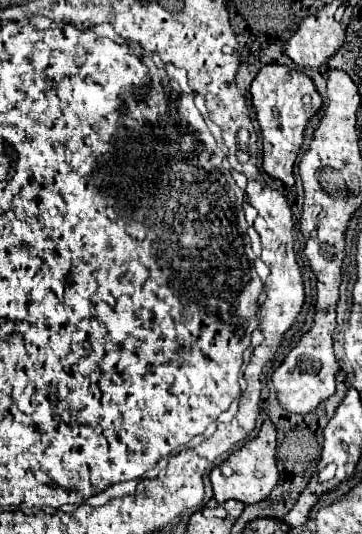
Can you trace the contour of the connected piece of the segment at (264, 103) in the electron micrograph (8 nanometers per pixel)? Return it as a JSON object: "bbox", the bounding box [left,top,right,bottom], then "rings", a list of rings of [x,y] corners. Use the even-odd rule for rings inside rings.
{"bbox":[251,64,323,186],"rings":[[[281,64],[261,68],[251,84],[251,96],[263,138],[263,170],[287,186],[293,186],[293,164],[303,144],[305,128],[311,116],[323,106],[323,98],[315,90],[309,76]]]}

